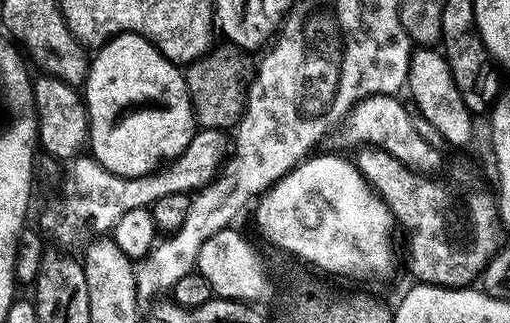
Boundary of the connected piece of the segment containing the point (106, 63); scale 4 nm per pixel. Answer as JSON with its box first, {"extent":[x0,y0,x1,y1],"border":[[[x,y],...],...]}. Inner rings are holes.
{"extent":[84,31,196,175],"border":[[[125,31],[93,52],[84,98],[90,118],[89,154],[117,175],[150,175],[184,153],[196,130],[183,68],[165,59],[142,35]]]}

